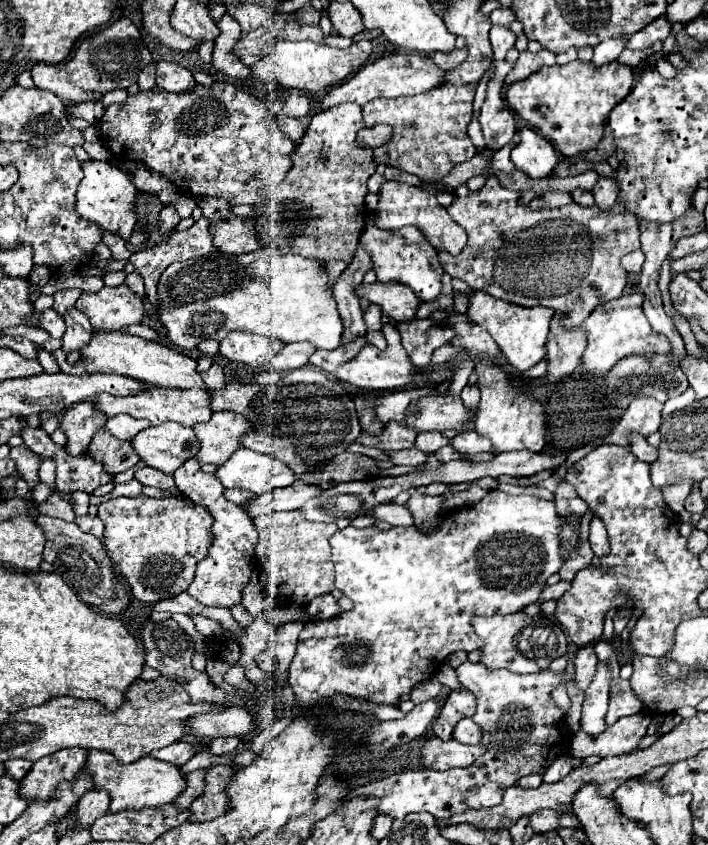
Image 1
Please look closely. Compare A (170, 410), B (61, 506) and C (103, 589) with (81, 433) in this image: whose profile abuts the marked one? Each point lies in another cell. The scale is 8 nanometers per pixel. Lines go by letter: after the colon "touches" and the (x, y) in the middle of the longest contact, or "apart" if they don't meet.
A: touches (99, 409)
B: apart
C: apart

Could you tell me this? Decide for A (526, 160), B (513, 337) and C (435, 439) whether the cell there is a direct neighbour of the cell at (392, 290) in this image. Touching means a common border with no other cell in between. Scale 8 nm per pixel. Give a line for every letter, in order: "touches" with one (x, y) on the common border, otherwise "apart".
A: apart
B: apart
C: apart

